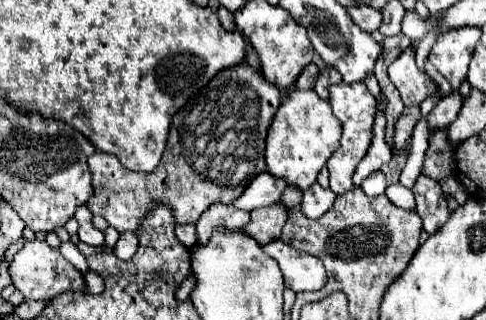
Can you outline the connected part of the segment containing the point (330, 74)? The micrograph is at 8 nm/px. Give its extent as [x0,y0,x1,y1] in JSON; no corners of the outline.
[315,67,341,99]

